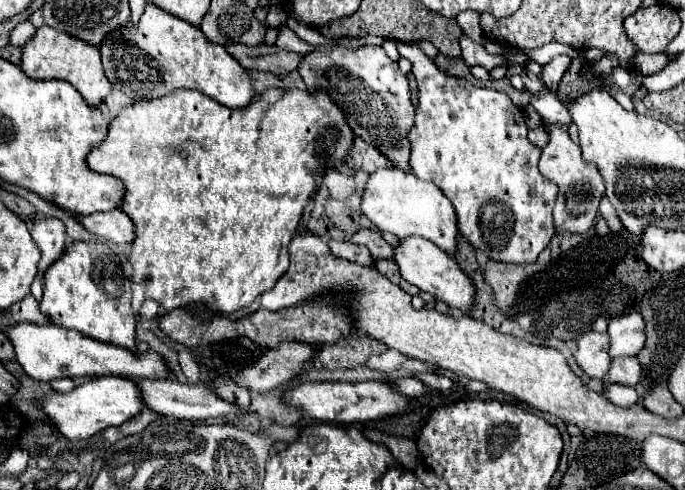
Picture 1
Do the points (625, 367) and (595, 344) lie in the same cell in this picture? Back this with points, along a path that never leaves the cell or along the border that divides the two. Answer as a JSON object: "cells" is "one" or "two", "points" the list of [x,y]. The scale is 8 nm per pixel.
{"cells":"two","points":[[602,379],[604,377],[604,374],[606,374],[606,372],[609,372],[612,360]]}

